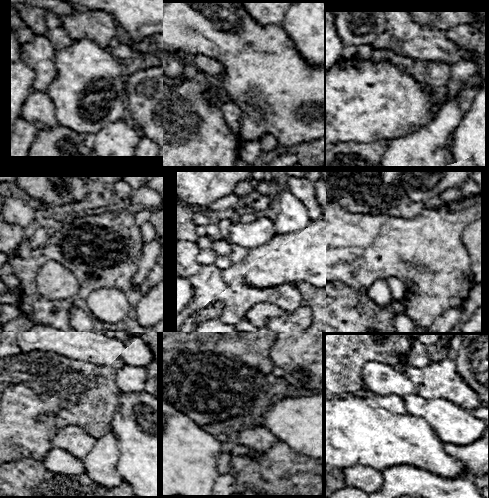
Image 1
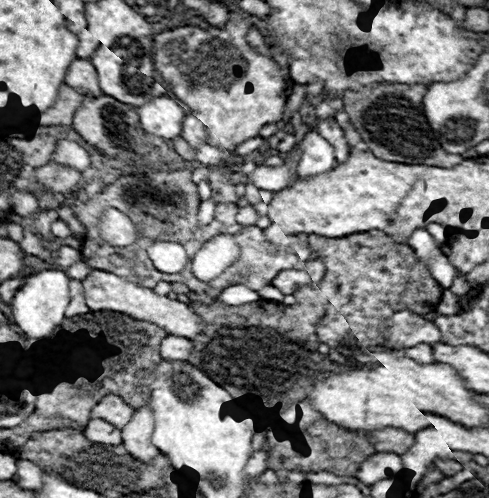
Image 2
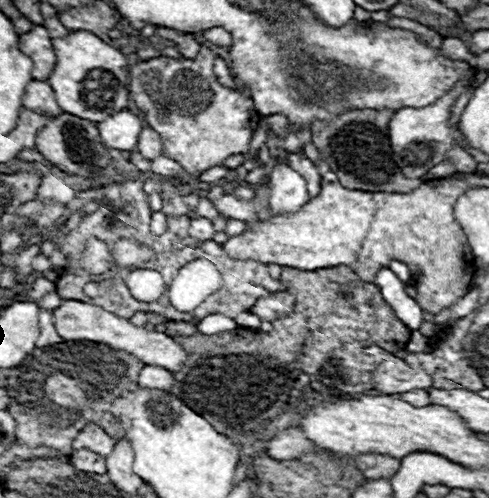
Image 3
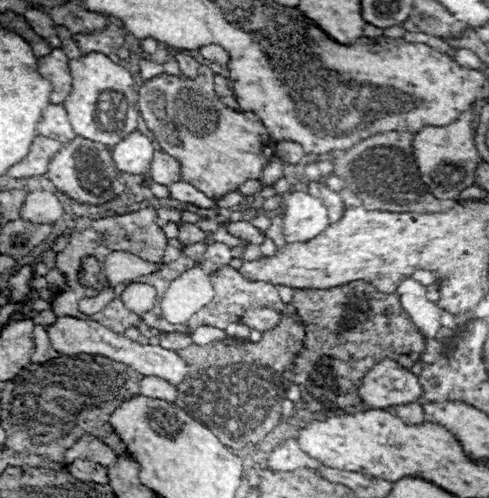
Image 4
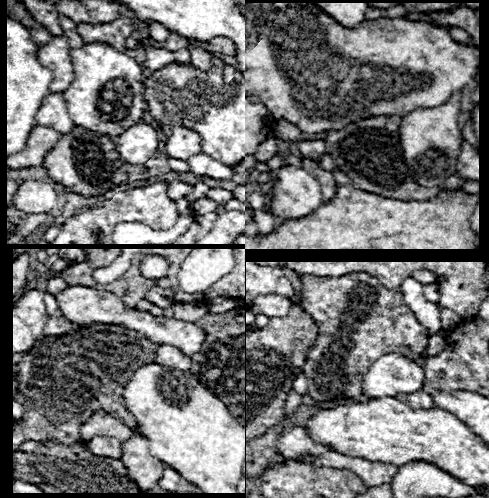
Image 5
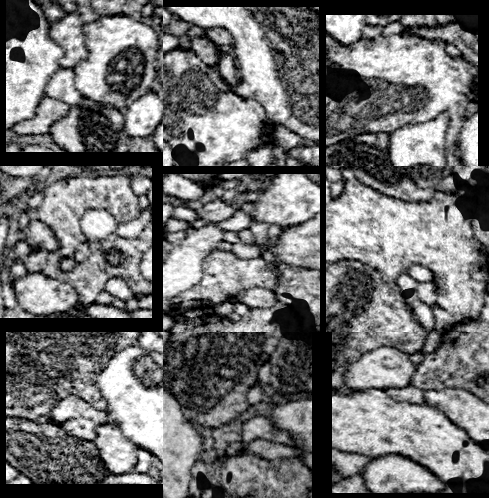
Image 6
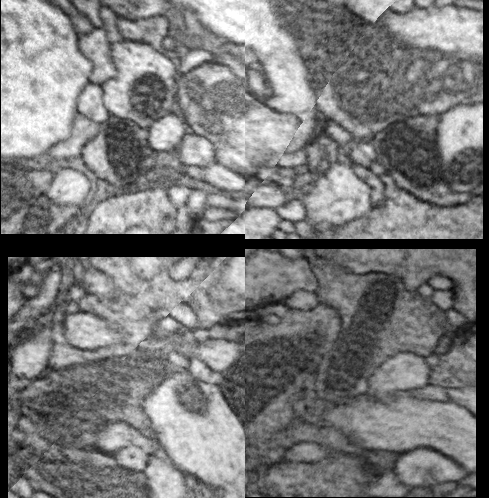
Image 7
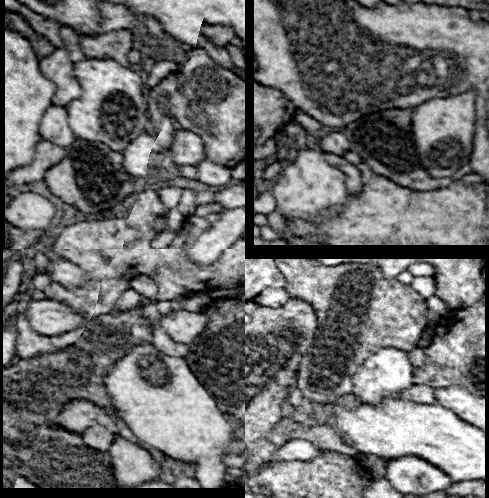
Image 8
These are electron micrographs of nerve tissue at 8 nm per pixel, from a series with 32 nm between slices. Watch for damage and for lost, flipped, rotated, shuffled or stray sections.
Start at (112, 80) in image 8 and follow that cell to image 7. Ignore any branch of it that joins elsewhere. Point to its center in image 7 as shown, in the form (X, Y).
(144, 91)

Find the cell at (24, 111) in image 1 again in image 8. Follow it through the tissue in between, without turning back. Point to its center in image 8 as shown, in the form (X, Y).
(55, 126)

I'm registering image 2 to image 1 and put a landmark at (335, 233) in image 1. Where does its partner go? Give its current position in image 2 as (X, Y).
(369, 182)

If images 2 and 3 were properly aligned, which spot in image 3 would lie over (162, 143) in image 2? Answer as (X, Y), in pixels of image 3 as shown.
(118, 154)

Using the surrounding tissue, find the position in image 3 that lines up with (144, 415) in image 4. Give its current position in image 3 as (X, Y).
(140, 403)

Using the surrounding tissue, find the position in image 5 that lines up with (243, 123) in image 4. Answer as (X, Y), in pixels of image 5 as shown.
(245, 104)

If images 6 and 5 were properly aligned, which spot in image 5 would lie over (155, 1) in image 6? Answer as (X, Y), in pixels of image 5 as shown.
(139, 36)

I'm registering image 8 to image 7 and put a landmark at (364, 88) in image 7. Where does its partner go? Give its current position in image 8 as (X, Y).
(334, 80)

